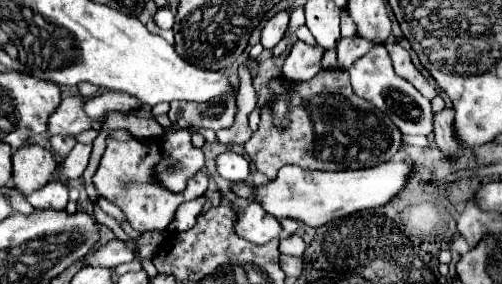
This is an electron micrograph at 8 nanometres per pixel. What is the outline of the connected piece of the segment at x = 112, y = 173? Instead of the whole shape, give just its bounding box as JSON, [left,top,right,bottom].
[93,141,207,233]

